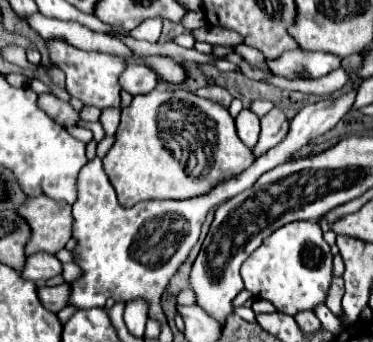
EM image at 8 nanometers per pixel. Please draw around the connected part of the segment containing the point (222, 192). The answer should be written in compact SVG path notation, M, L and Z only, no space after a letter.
M350 91L336 99L326 99L302 107L298 115L290 121L288 135L276 147L258 157L248 169L244 169L244 173L238 173L236 177L230 177L228 181L214 185L212 191L192 199L140 201L132 209L124 209L118 203L116 191L102 169L100 157L88 161L80 169L78 197L72 205L74 237L78 239L78 247L74 249L74 253L84 275L76 283L72 283L70 305L76 305L78 309L90 309L104 307L108 297L114 297L116 301L144 297L146 301L150 301L148 317L154 317L160 323L164 323L166 317L162 315L160 295L170 283L170 279L176 275L176 269L180 269L180 265L188 259L192 247L200 237L200 229L208 211L232 199L234 195L250 189L260 175L274 169L276 165L282 165L284 161L292 161L296 151L300 151L312 139L330 131L350 111L354 95L356 91Z

